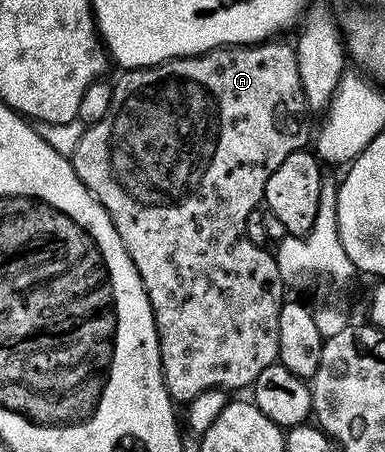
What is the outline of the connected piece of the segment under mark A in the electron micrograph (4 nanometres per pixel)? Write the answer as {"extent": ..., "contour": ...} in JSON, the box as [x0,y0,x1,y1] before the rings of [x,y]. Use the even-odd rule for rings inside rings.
{"extent":[72,41,312,405],"contour":[[[286,41],[217,47],[214,51],[205,51],[203,55],[185,55],[183,59],[168,59],[165,63],[157,63],[155,67],[127,70],[114,83],[112,105],[108,113],[104,113],[100,121],[87,126],[84,137],[80,137],[80,145],[76,145],[76,153],[72,156],[76,177],[80,177],[80,181],[108,212],[112,225],[116,225],[116,233],[120,233],[120,241],[124,241],[124,249],[128,249],[128,257],[132,257],[132,265],[136,265],[140,273],[140,281],[152,305],[154,324],[158,330],[162,376],[171,399],[178,405],[187,405],[205,390],[249,388],[256,381],[256,377],[260,377],[263,369],[268,369],[268,365],[278,362],[280,309],[284,302],[284,286],[275,256],[265,246],[253,244],[248,239],[246,222],[248,215],[258,209],[265,200],[268,177],[276,173],[280,161],[284,161],[288,153],[303,150],[312,139],[312,115],[306,106],[304,89],[300,85],[296,53],[289,42],[282,42]]]}

